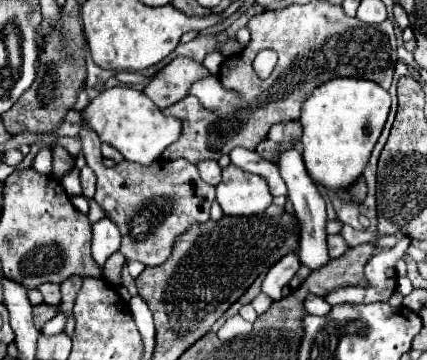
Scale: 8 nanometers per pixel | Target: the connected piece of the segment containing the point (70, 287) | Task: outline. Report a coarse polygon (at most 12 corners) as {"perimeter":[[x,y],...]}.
{"perimeter":[[81,277],[61,283],[59,311],[67,315],[65,333],[73,335],[73,303]]}

